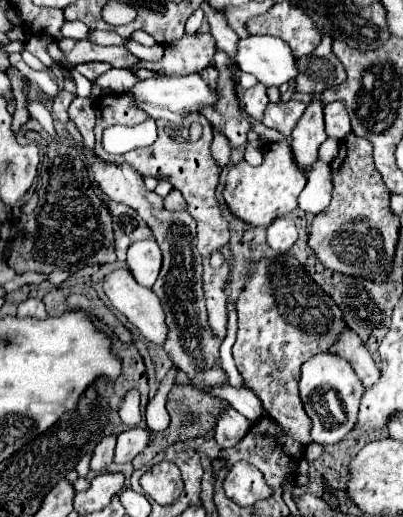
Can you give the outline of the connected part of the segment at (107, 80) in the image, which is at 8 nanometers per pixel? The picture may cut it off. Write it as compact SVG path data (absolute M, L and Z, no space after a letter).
M114 67L96 79L96 83L102 89L110 89L114 93L124 93L126 89L132 87L134 81L138 81L136 75L130 69L122 69L122 67Z

